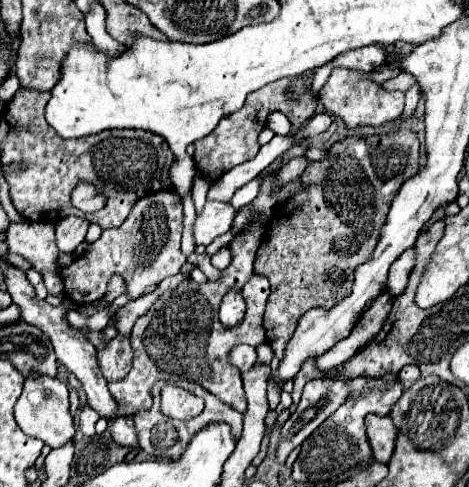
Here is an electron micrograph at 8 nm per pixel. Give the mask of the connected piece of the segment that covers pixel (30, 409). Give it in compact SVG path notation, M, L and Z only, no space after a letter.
M30 370L26 374L24 392L20 400L16 402L14 416L18 426L34 438L44 440L50 448L60 448L62 444L70 442L74 438L74 422L70 416L70 404L68 404L68 386L52 376L40 374L36 370Z

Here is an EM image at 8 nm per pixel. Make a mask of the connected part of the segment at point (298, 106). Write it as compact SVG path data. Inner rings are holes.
M278 80L278 82L266 84L266 86L262 86L260 90L248 94L246 104L244 104L238 112L234 112L234 114L226 116L224 120L220 120L218 126L216 126L208 136L196 140L196 142L194 142L194 146L196 146L196 152L194 152L196 168L198 168L200 172L210 174L212 178L220 178L220 176L222 176L224 172L228 172L230 168L234 168L234 166L238 166L238 164L242 164L242 162L246 162L246 160L252 160L252 158L258 154L258 150L260 150L260 144L258 144L256 136L258 136L260 130L266 126L268 114L274 112L274 110L284 112L284 114L288 116L288 120L290 120L296 128L302 126L304 120L314 114L316 96L310 94L310 86L308 86L306 94L304 94L300 100L288 100L288 98L284 98L284 90L288 88L288 84L290 84L290 80Z

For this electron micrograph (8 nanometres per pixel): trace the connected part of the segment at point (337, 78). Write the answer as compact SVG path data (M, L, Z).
M334 68L328 82L320 90L320 104L324 104L326 114L338 118L346 130L356 130L364 126L378 128L382 124L394 122L400 118L404 108L404 92L388 92L382 84L376 84L362 70Z

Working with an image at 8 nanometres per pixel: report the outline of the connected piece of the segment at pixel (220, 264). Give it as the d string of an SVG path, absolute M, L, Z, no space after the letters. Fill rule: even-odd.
M226 246L226 248L218 250L218 252L212 256L212 266L218 268L218 270L224 270L228 264L230 264L230 250L228 250L228 246Z

